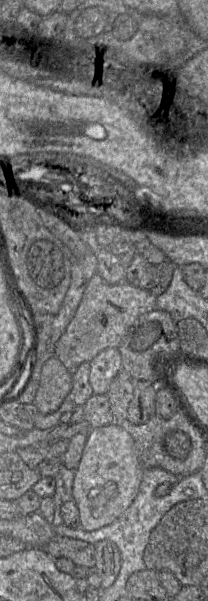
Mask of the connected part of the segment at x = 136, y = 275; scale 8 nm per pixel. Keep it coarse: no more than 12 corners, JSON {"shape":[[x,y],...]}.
{"shape":[[136,253],[126,281],[159,296],[176,265],[168,258],[152,264]]}

